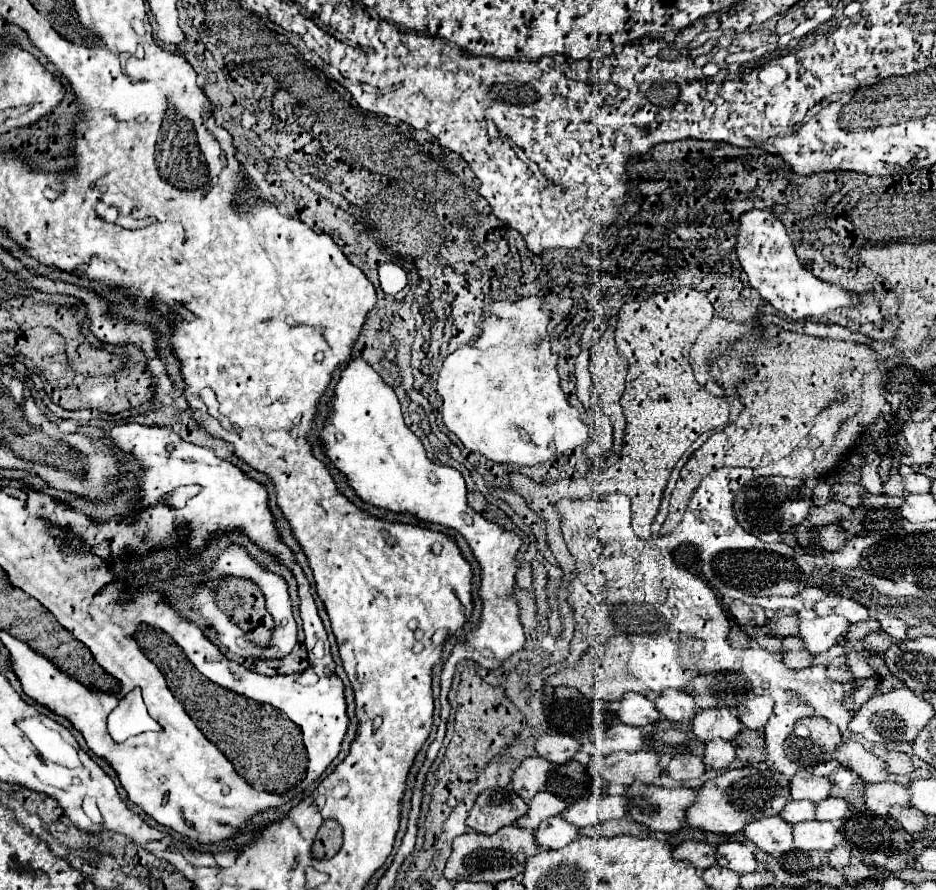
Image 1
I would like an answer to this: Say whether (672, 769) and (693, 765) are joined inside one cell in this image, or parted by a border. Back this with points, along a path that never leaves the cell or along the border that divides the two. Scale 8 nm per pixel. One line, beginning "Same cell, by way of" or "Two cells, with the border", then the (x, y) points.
Same cell, by way of (683, 767)

